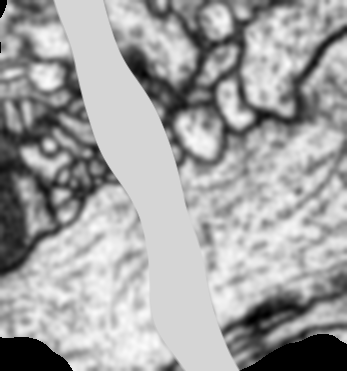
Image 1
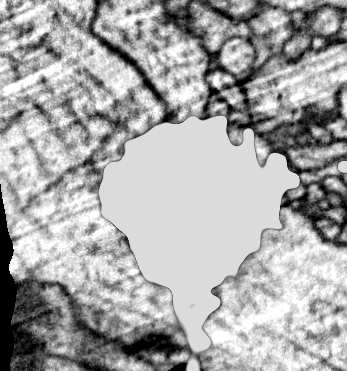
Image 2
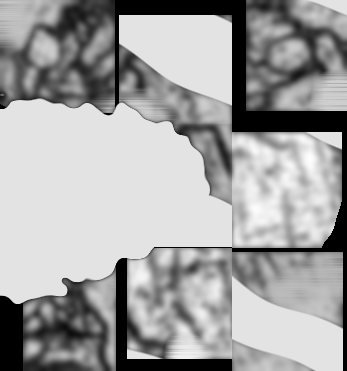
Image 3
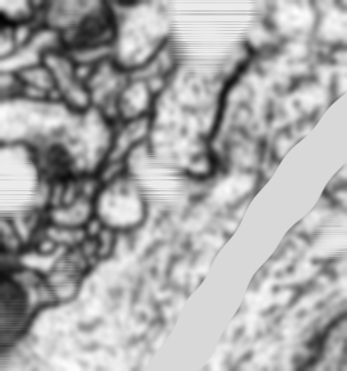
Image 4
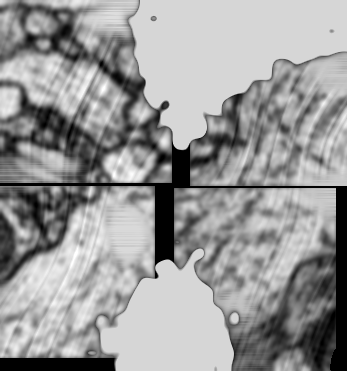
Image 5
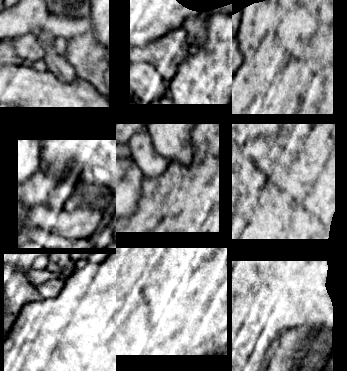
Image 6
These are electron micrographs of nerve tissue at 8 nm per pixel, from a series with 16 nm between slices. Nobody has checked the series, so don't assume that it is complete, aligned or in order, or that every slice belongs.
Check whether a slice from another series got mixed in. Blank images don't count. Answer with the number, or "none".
none

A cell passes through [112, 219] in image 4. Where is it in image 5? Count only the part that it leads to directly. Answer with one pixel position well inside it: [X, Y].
[128, 168]

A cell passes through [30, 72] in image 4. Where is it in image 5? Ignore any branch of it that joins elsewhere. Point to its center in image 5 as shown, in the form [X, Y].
[38, 23]

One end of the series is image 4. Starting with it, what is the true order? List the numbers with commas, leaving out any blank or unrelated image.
4, 1, 6, 2, 3, 5

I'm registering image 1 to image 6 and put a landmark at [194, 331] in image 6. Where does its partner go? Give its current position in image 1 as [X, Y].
[257, 280]

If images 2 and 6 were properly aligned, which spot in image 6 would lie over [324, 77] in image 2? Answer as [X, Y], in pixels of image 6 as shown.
[33, 95]

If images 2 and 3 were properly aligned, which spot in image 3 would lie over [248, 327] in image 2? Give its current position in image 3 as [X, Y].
[292, 184]

